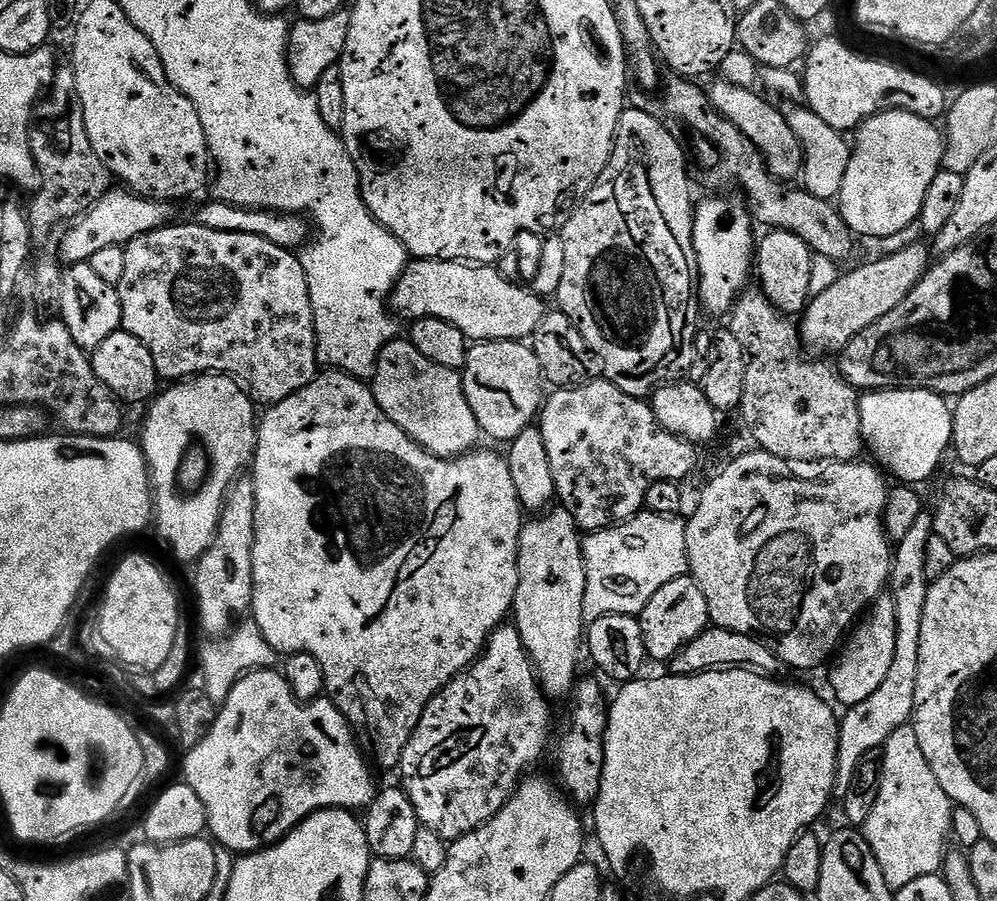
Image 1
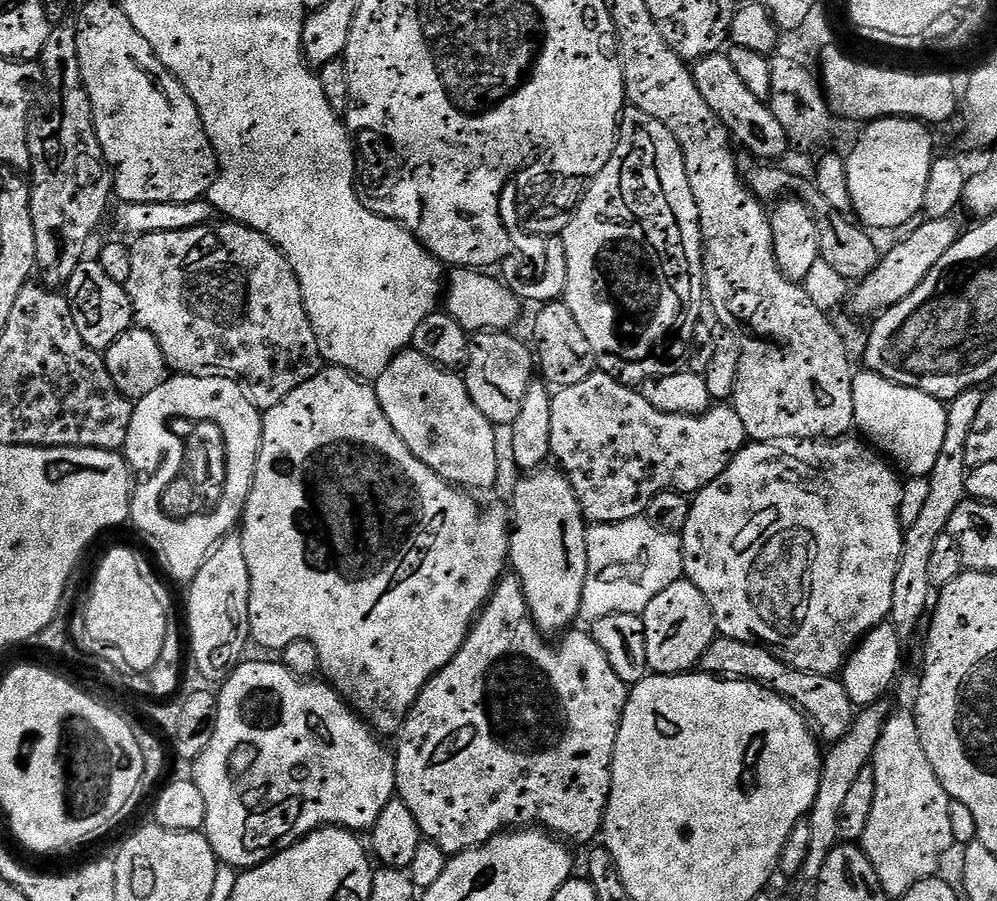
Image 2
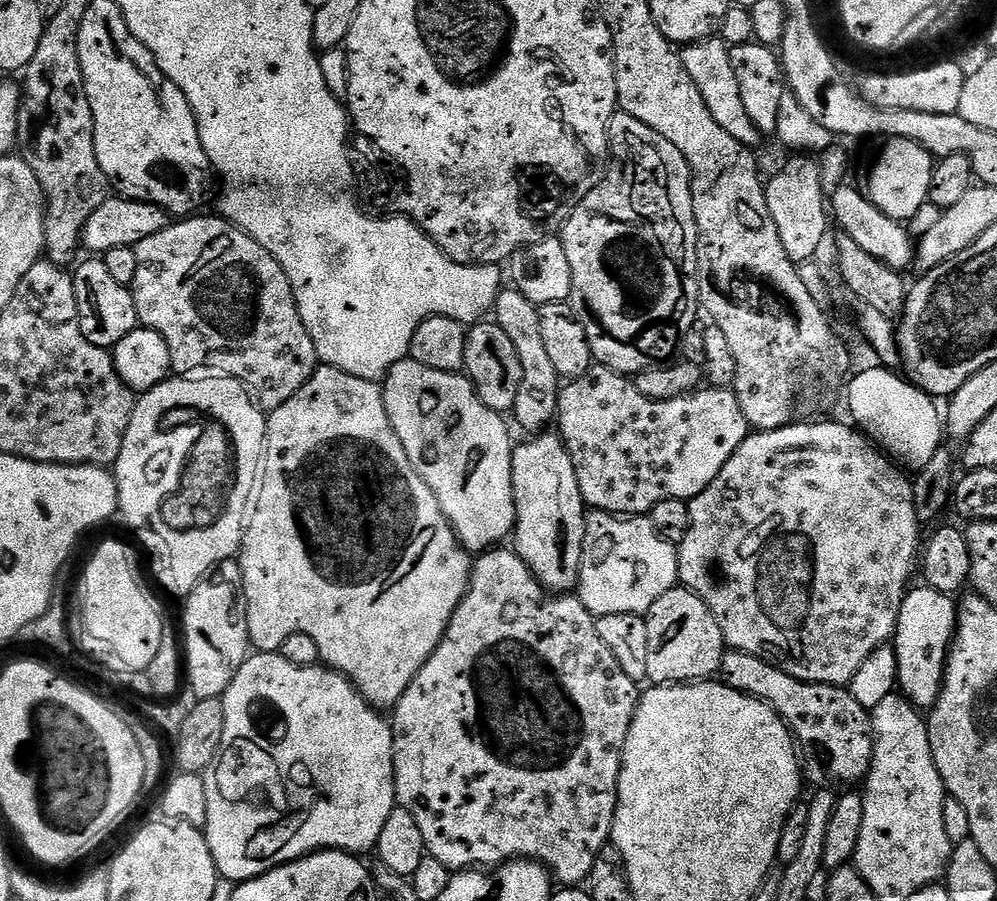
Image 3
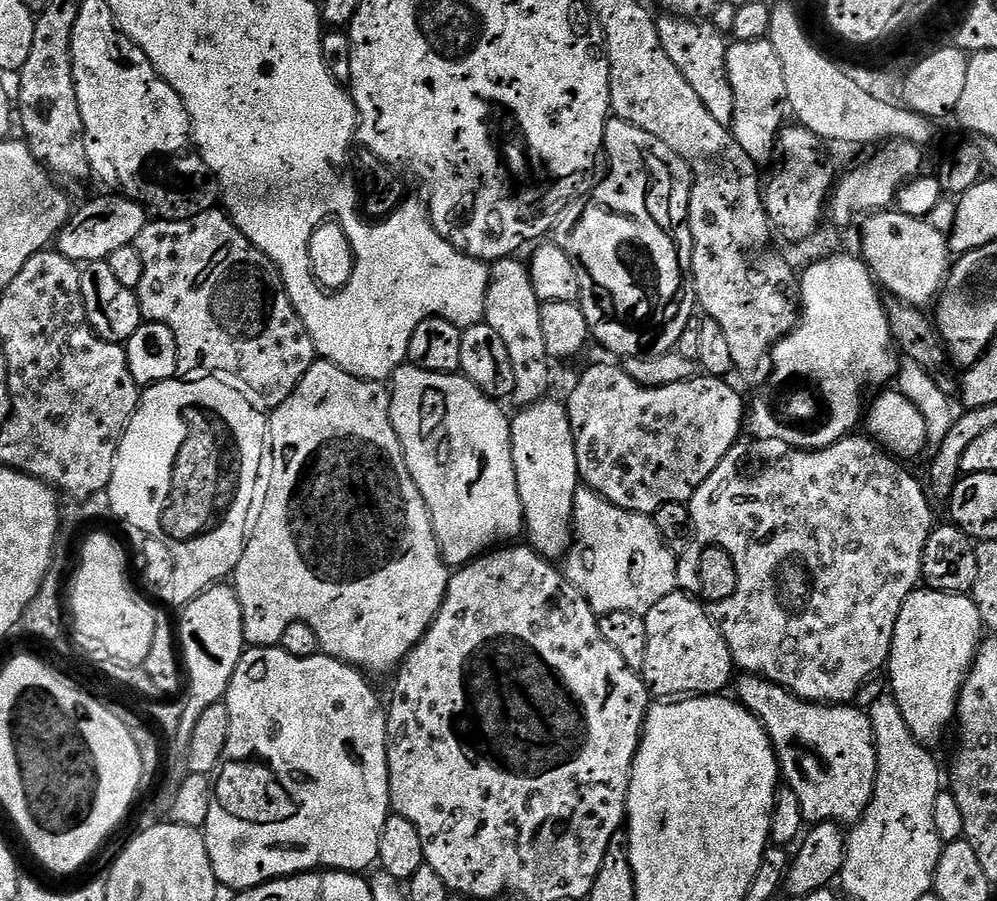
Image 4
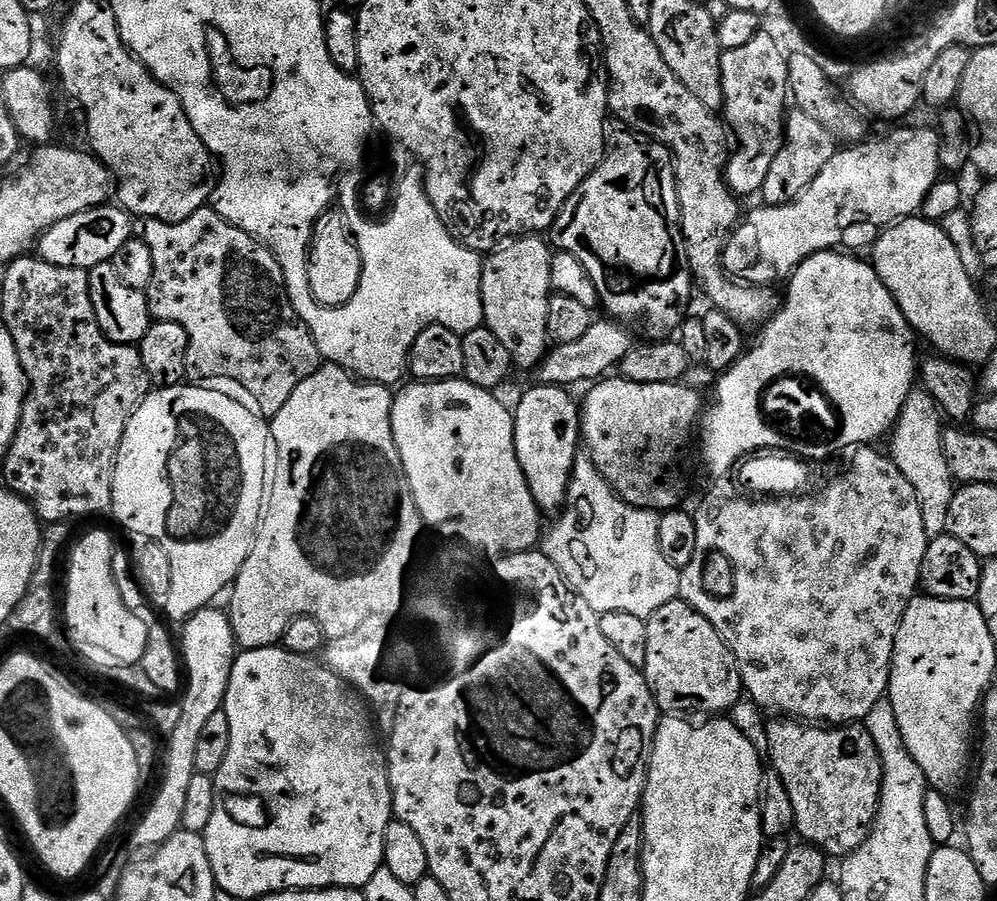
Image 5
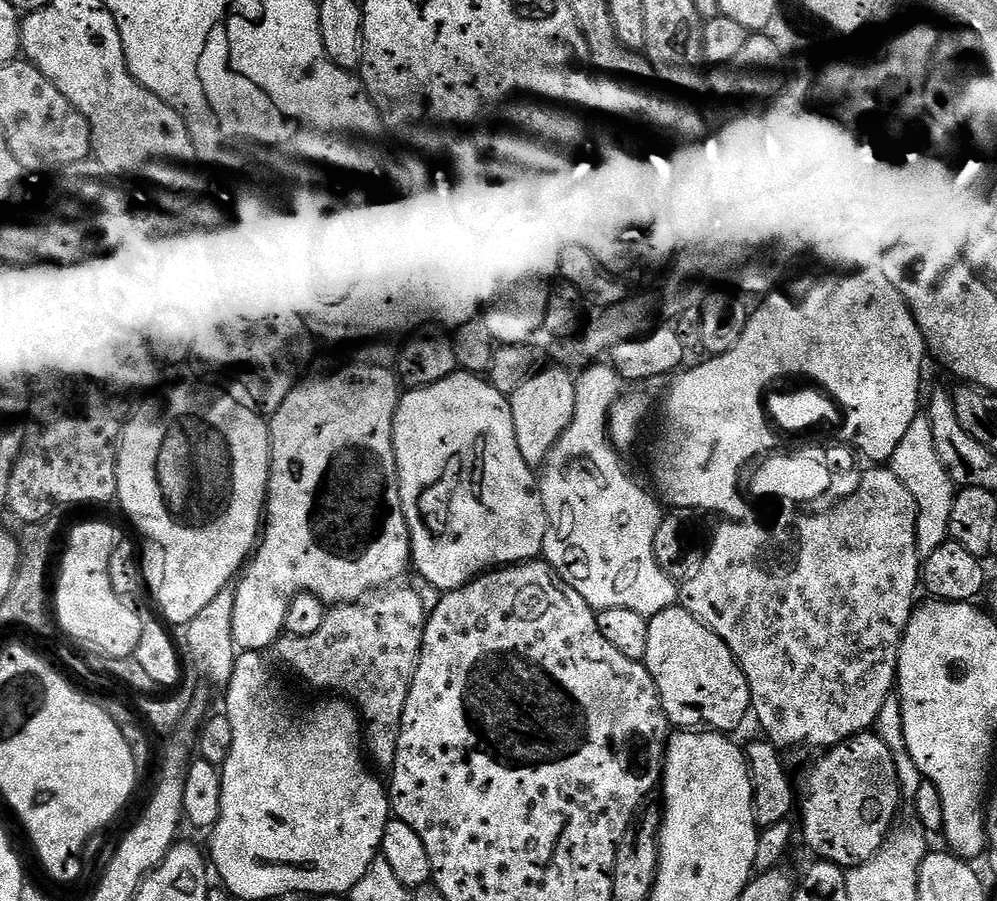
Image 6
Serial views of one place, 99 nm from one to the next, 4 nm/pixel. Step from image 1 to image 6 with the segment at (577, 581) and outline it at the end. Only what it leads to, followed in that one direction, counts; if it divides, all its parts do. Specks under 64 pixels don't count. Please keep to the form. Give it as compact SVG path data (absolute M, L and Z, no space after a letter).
M564 366L551 367L533 372L531 378L522 382L522 386L518 386L516 393L510 397L514 414L514 434L518 438L518 450L522 450L522 458L526 458L526 462L533 466L543 465L547 460L558 440L562 438L562 434L570 426L576 409L576 381L573 373L568 373L571 371Z

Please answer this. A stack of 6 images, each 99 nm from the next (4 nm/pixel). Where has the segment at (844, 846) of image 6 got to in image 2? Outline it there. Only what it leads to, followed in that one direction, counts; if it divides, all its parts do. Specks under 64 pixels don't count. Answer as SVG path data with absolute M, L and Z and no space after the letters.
M717 635L700 659L699 671L710 676L731 678L734 680L752 680L777 692L785 700L791 700L805 717L810 721L811 727L818 730L819 735L825 736L828 742L835 742L843 738L852 725L854 705L852 699L846 694L843 679L836 676L823 676L817 672L800 672L797 668L790 668L770 650L750 642L738 642L734 638Z

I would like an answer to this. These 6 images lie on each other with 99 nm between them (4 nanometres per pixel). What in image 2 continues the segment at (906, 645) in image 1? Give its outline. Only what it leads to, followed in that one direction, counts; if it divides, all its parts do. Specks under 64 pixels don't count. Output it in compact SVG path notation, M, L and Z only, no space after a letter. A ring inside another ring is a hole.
M976 390L964 392L947 405L946 438L942 441L942 454L938 454L932 475L927 477L930 486L928 501L918 522L914 522L914 526L910 526L904 533L904 553L898 566L898 575L894 577L894 602L890 617L890 622L904 642L908 642L915 634L920 619L929 615L934 600L934 590L930 586L930 554L934 551L934 542L938 542L938 538L948 531L954 510L958 510L966 498L964 487L970 471L966 466L966 438L970 438L972 433L974 414L978 414L981 397L981 393ZM881 702L861 707L853 715L852 725L848 727L846 735L835 741L829 747L832 749L829 752L827 749L826 755L823 757L818 798L814 798L814 806L806 817L810 826L810 851L806 854L802 876L809 882L819 880L822 866L826 866L826 858L830 858L836 845L841 843L838 830L840 811L846 802L852 784L858 779L858 774L862 774L862 770L872 763L872 755L876 753L878 740L882 738L882 732L890 715L890 708L887 708L886 705L887 703Z

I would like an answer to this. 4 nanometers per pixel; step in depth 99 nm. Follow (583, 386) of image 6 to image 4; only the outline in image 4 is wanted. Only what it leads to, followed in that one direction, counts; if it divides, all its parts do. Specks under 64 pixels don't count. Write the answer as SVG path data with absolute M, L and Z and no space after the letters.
M583 486L576 489L574 498L574 514L572 515L572 531L574 539L572 548L566 557L566 575L573 586L588 600L588 605L596 613L603 614L614 610L645 613L662 602L672 592L677 591L676 566L677 557L665 546L656 528L652 516L643 516L630 510L622 510L606 498L602 498L593 488Z

